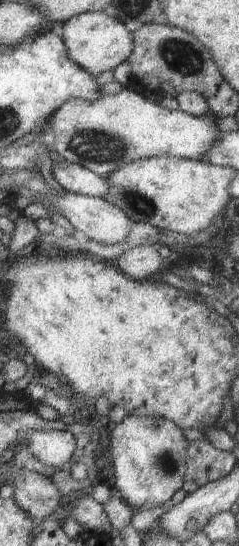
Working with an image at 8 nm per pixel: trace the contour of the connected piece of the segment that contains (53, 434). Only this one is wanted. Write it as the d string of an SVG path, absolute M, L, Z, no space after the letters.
M66 431L30 432L27 440L32 454L55 468L66 466L77 446L74 436Z

